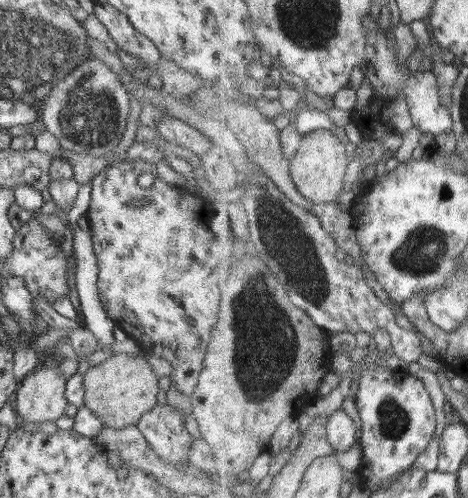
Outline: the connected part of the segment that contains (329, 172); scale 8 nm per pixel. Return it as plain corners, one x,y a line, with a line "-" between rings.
320,128
305,134
296,158
291,159
292,174
299,189
314,203
336,202
344,190
344,180
350,168
348,142
341,131

